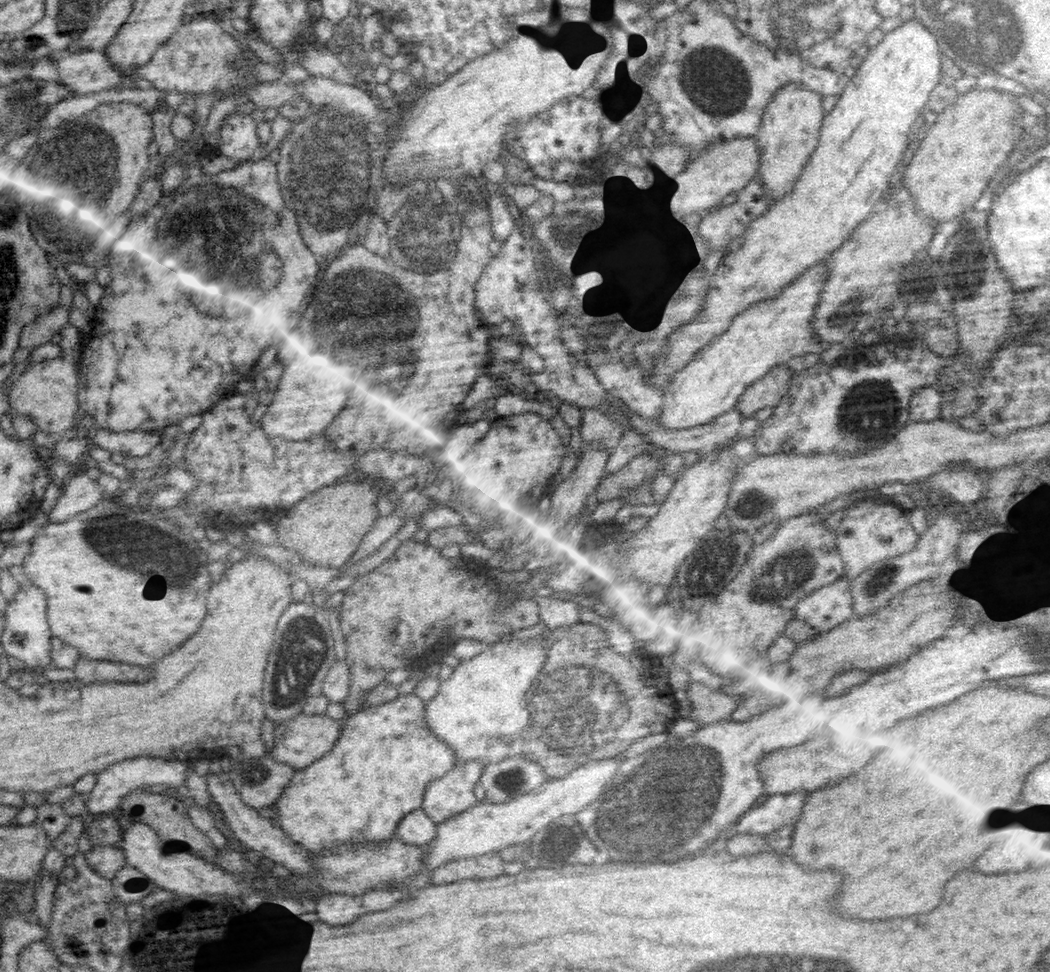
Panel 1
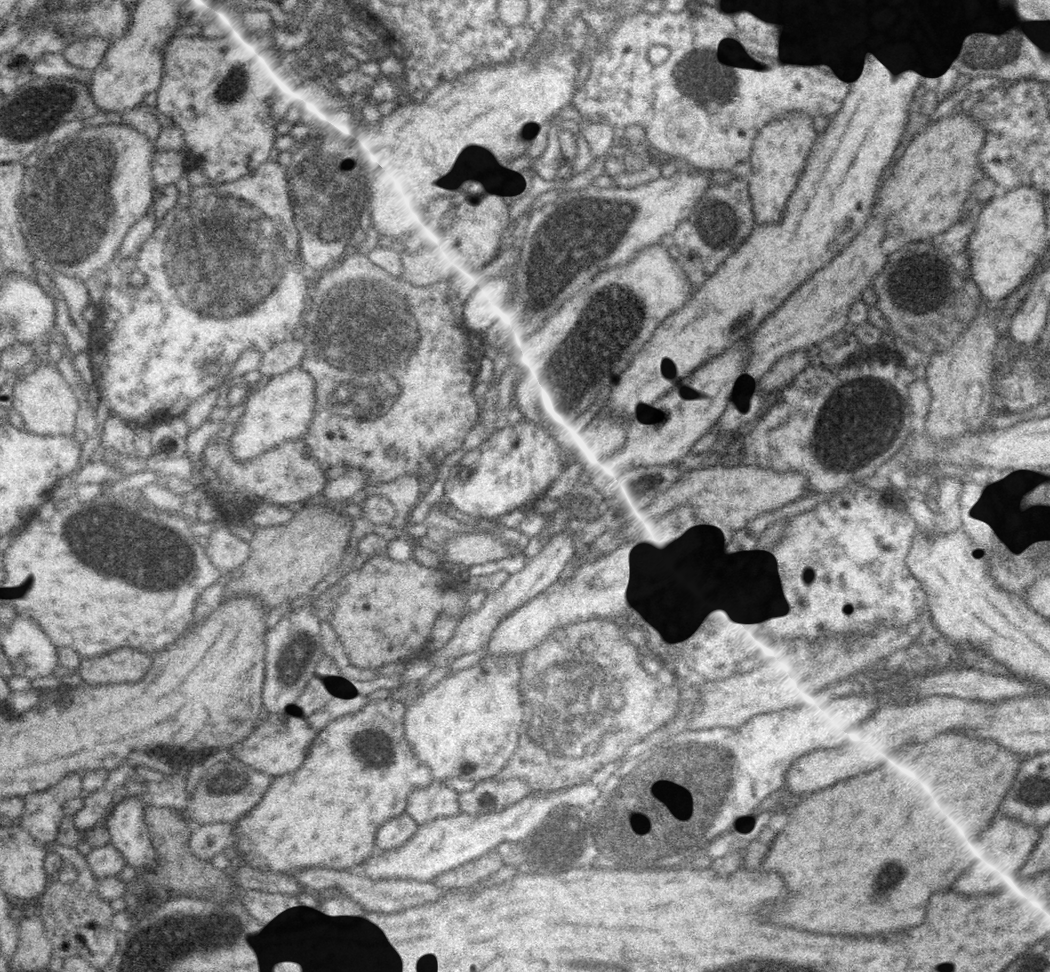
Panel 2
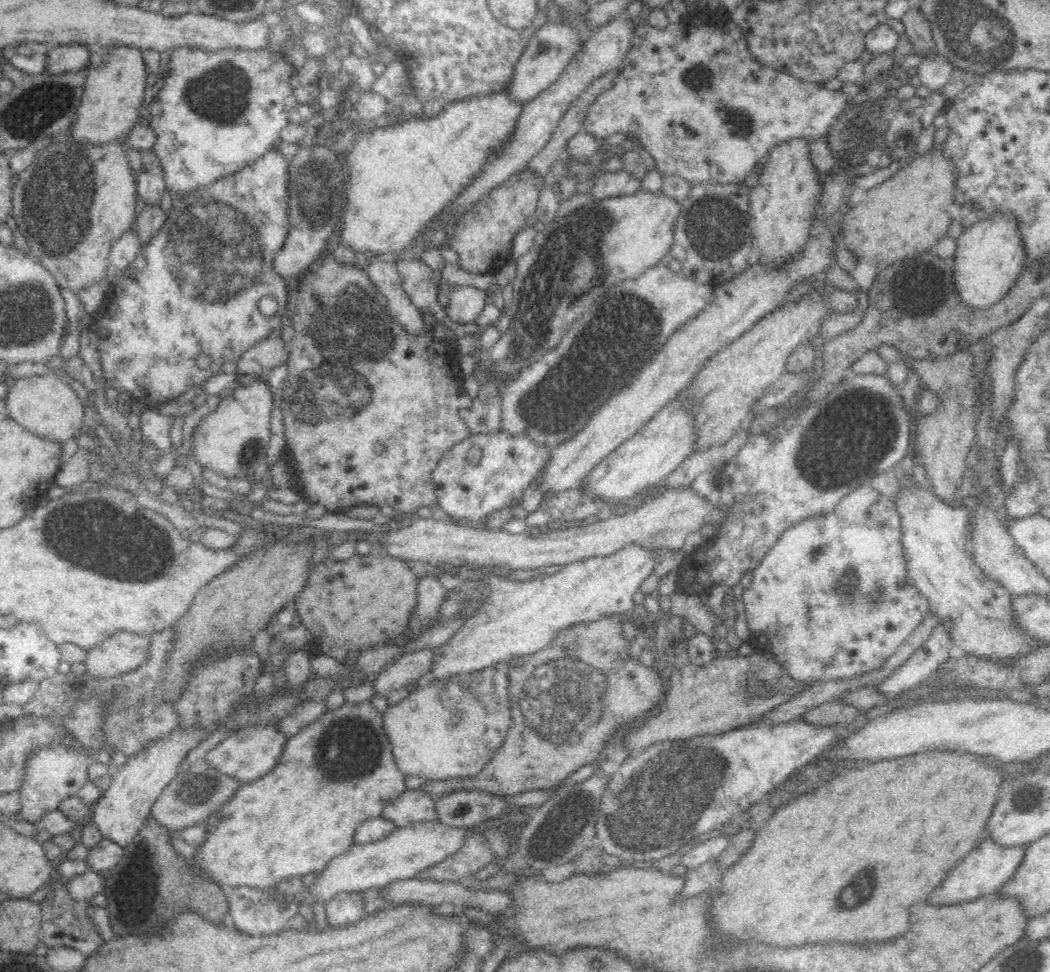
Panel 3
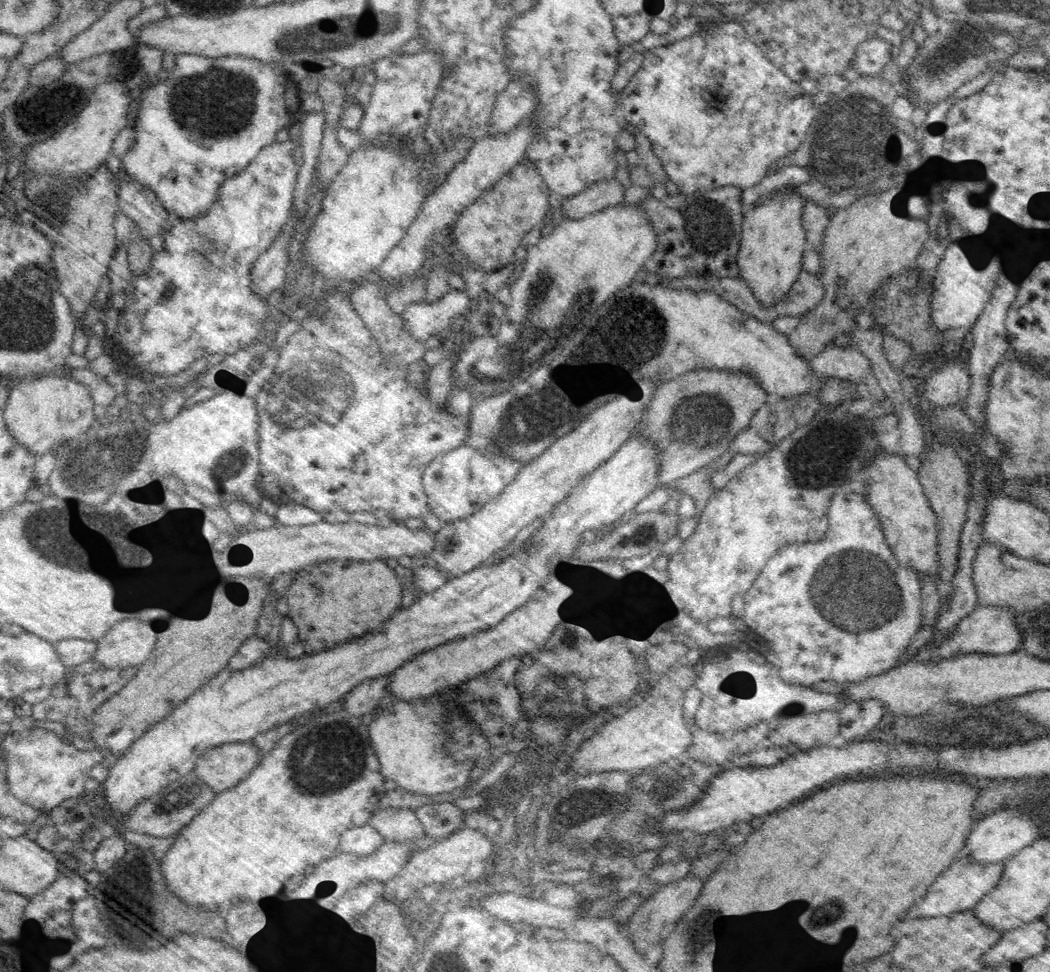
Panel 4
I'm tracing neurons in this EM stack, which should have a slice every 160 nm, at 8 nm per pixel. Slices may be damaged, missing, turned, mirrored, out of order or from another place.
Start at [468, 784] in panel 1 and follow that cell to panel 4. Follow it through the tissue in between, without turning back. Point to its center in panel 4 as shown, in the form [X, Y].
[398, 825]

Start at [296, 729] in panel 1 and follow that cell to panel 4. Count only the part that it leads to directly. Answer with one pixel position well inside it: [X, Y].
[222, 767]

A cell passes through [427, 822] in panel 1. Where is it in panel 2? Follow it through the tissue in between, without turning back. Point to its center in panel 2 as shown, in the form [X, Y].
[393, 834]

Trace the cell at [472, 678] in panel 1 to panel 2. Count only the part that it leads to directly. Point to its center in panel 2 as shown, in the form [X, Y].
[468, 727]

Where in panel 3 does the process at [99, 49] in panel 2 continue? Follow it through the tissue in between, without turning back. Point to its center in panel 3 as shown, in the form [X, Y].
[61, 60]

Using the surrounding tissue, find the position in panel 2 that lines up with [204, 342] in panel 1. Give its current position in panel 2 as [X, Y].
[203, 344]

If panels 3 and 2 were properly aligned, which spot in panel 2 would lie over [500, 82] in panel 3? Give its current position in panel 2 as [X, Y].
[496, 77]

